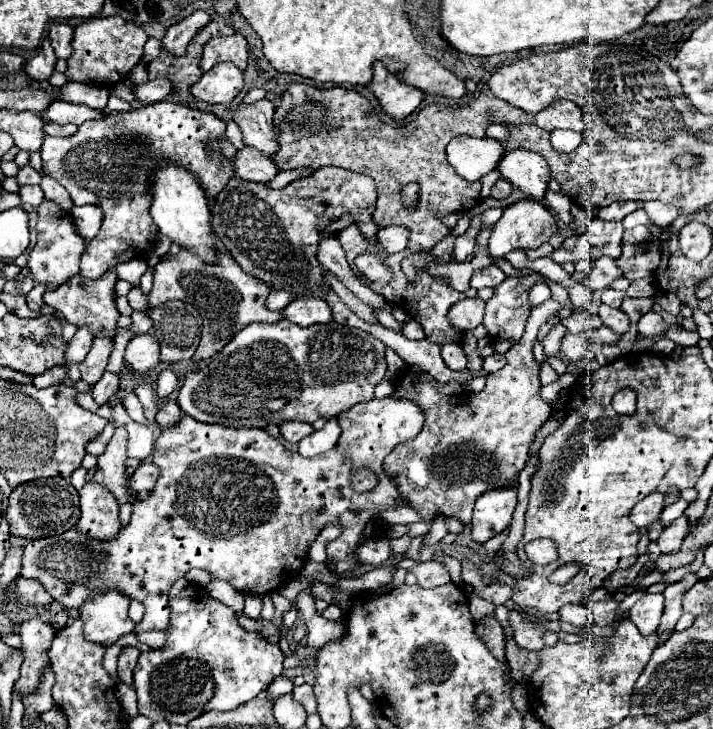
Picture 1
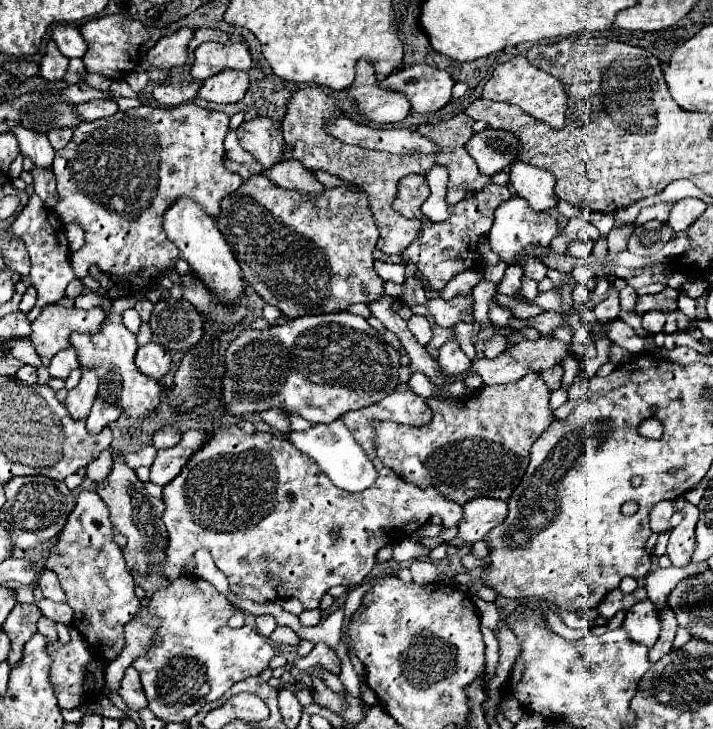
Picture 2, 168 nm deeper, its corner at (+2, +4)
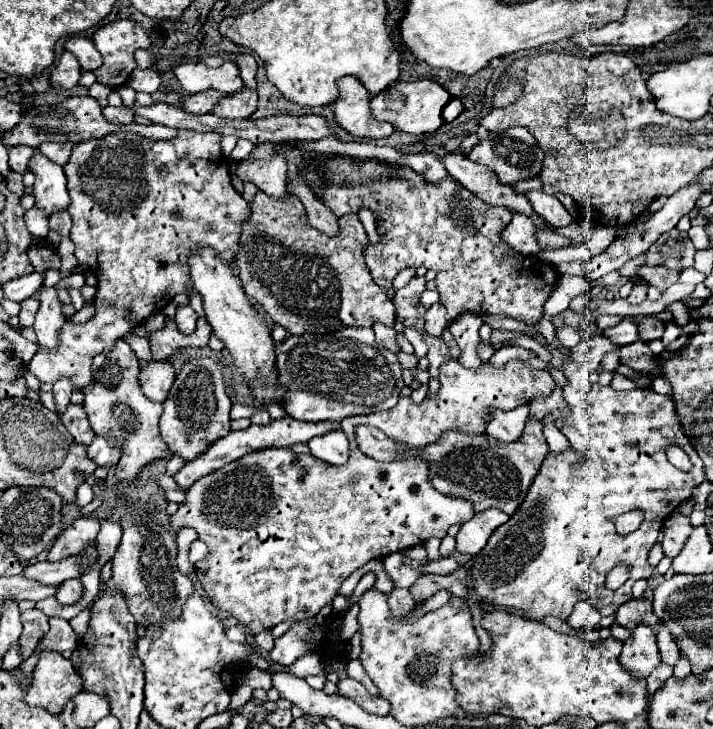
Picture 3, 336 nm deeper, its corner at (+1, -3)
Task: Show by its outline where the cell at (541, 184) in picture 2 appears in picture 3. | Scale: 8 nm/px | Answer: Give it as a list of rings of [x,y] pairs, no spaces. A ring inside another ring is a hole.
[[[531,191],[527,193],[533,209],[537,215],[543,217],[543,221],[551,227],[567,227],[571,223],[571,215],[561,205],[561,201],[555,195],[547,195],[543,191]]]

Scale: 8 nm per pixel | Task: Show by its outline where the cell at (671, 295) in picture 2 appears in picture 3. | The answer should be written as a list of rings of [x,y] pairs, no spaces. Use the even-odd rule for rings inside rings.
[[[623,319],[623,321],[621,321],[619,325],[615,325],[613,329],[603,329],[601,333],[603,333],[605,337],[609,337],[611,343],[617,345],[617,347],[623,347],[623,345],[633,343],[633,341],[639,339],[639,337],[637,337],[637,327],[635,327],[633,319]]]

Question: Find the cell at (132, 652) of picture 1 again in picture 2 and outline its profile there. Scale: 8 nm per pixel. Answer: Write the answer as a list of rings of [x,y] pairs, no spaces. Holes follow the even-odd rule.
[[[130,666],[126,668],[126,674],[122,678],[122,684],[118,688],[118,694],[122,696],[122,700],[126,702],[126,706],[136,712],[140,708],[146,708],[146,696],[144,696],[144,690],[142,690],[142,684],[140,684],[140,678],[138,678],[138,672]]]

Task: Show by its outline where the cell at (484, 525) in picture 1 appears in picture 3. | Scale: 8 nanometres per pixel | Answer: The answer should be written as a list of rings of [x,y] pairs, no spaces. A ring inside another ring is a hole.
[[[487,509],[487,511],[481,511],[481,513],[475,513],[473,519],[469,519],[467,523],[461,525],[461,531],[457,533],[457,551],[459,553],[465,553],[465,555],[477,555],[489,535],[503,523],[507,523],[509,515],[505,515],[503,511],[497,511],[497,509]]]

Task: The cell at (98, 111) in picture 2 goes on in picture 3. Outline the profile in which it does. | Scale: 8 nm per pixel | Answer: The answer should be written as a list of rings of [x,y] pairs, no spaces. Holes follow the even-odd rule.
[[[105,107],[103,109],[103,115],[105,119],[109,119],[111,123],[117,123],[117,125],[127,125],[127,123],[133,123],[133,117],[135,117],[135,111],[131,107]]]

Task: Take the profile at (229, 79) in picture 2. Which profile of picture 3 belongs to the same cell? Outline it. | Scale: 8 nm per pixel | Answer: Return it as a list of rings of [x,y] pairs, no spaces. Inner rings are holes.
[[[243,89],[237,95],[227,95],[217,103],[213,113],[221,119],[249,119],[257,109],[257,93]]]

